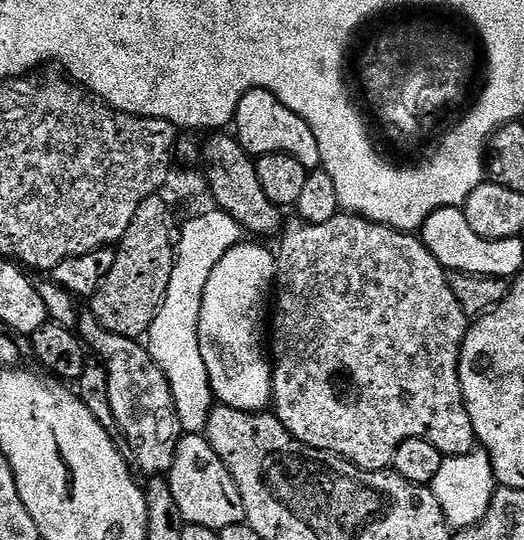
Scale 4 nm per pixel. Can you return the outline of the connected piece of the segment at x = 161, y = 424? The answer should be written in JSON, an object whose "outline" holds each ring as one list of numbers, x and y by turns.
{"outline":[[82,311,78,315,75,328,81,341,105,364,111,410,124,438,131,446,134,465,137,464,149,478,168,473,173,466,174,454,183,437,183,431,164,372,155,365,153,357,140,341,107,332,95,320,92,311]]}

